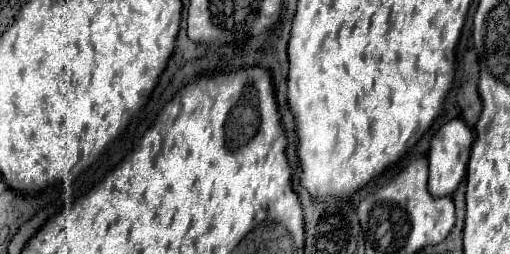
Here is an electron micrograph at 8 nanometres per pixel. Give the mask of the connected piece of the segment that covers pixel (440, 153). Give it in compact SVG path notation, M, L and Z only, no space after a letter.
M454 118L446 122L430 140L430 152L428 152L428 162L430 162L430 180L428 188L432 196L452 196L458 184L466 176L466 164L470 158L470 148L474 142L474 132L466 124L464 118Z

